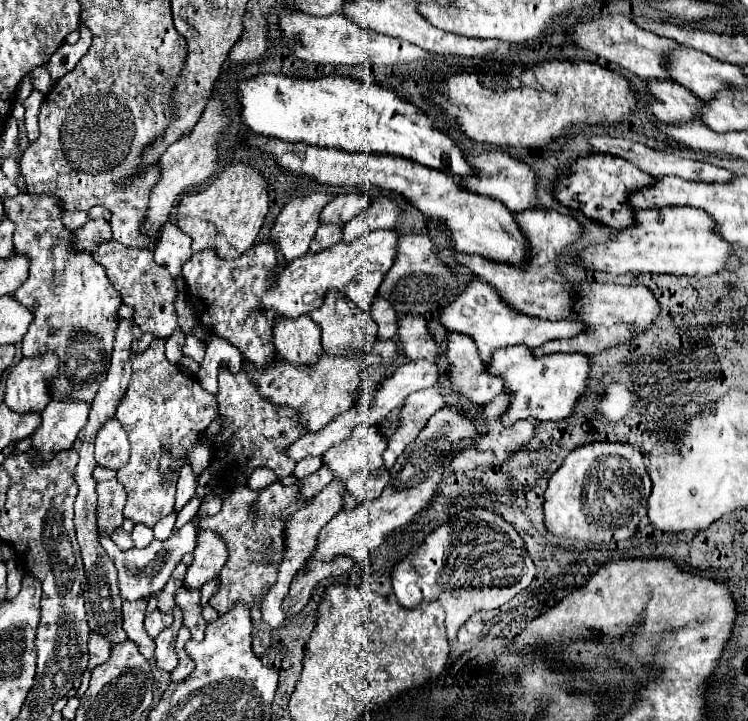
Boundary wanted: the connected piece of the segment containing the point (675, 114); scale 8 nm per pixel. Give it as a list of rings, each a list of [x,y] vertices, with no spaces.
[[[649,79],[647,91],[653,95],[649,113],[659,121],[689,121],[697,119],[703,101],[691,91],[685,91],[679,83],[667,79]]]

